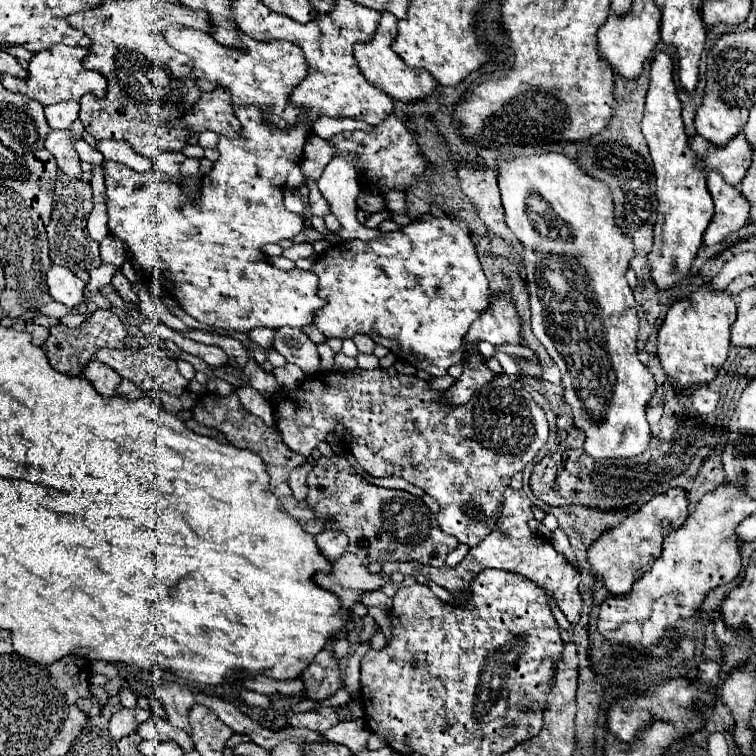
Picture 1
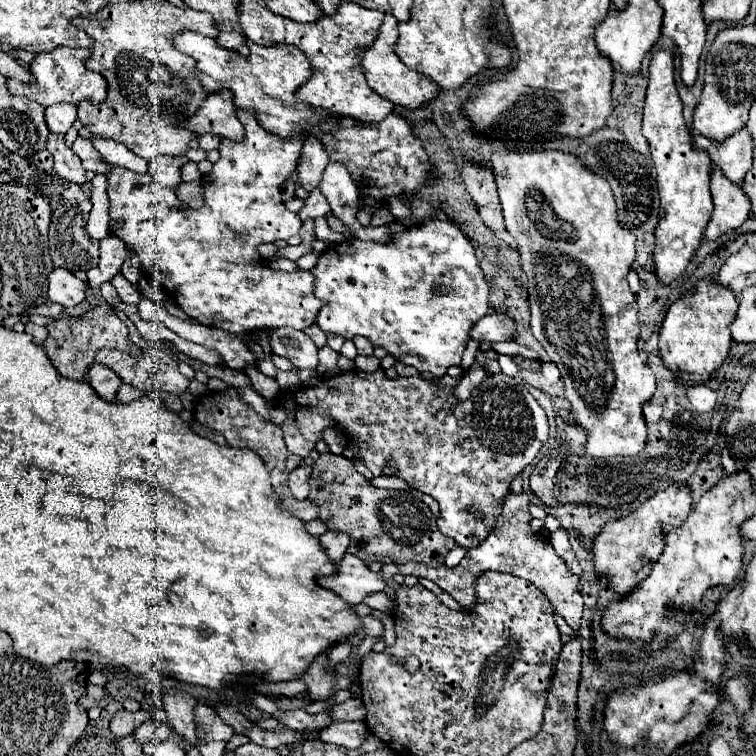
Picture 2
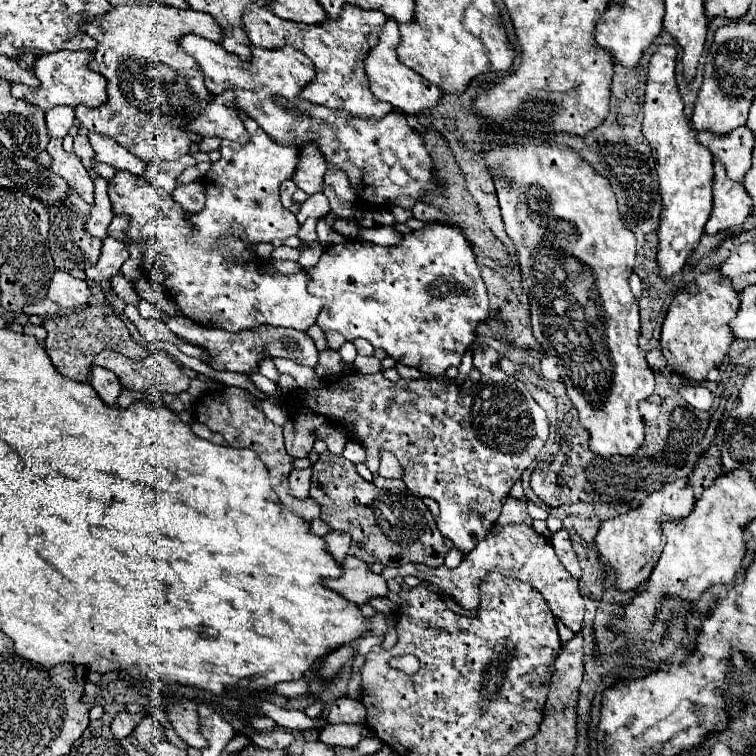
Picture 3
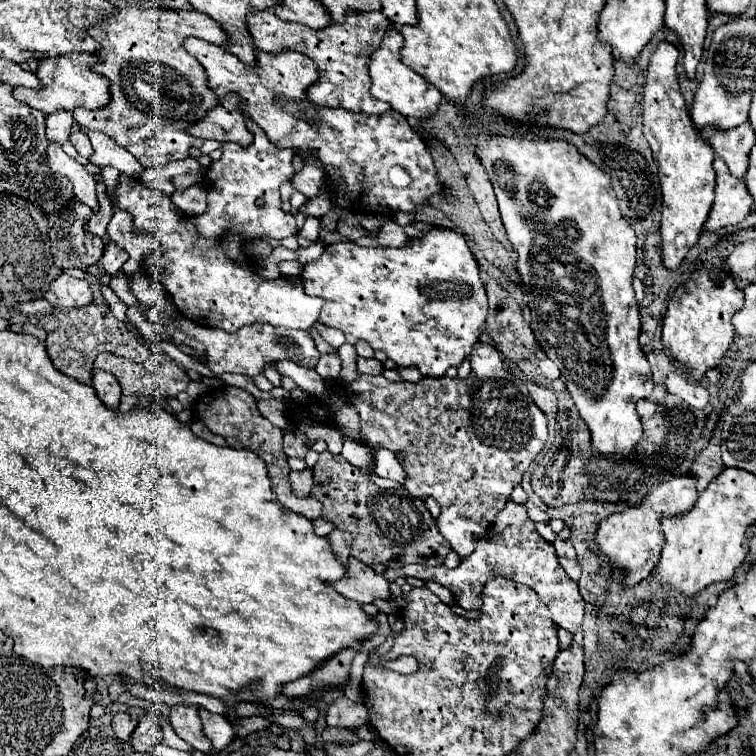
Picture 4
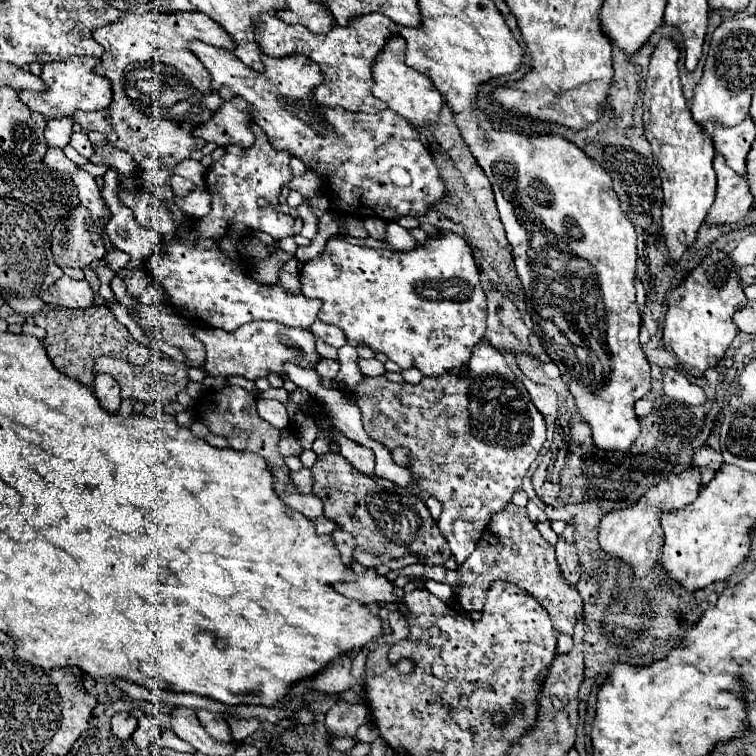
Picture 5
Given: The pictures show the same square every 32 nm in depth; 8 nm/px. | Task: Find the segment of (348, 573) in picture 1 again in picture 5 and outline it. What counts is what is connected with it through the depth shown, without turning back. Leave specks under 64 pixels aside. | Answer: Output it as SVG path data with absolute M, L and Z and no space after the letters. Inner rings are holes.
M352 560L350 570L354 572L354 582L338 582L334 590L346 598L358 600L362 604L376 604L376 602L400 602L398 596L392 592L392 582L386 576L376 574L374 568L366 568L360 562Z

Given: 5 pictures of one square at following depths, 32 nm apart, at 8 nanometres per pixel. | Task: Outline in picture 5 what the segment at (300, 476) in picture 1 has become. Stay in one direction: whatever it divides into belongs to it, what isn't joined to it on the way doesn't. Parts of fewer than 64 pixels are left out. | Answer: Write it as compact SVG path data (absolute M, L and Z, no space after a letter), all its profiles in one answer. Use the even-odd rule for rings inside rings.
M302 468L298 472L290 472L292 476L292 484L300 494L310 494L312 492L312 472Z

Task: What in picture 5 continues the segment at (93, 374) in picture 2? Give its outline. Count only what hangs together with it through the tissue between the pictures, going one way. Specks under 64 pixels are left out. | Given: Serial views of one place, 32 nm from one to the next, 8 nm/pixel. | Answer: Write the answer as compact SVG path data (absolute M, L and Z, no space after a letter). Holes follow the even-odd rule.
M96 372L94 376L94 396L100 400L102 408L108 412L118 412L120 408L120 386L112 376L104 376L104 372Z

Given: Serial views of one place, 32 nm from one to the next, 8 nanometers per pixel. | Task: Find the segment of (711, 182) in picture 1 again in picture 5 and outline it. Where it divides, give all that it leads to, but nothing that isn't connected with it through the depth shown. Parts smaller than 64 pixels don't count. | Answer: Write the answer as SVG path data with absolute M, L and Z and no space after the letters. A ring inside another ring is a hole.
M722 156L714 158L714 170L718 176L716 186L716 200L708 210L706 222L708 226L722 226L722 224L736 224L744 220L748 210L752 210L754 200L748 190L748 182L734 174Z

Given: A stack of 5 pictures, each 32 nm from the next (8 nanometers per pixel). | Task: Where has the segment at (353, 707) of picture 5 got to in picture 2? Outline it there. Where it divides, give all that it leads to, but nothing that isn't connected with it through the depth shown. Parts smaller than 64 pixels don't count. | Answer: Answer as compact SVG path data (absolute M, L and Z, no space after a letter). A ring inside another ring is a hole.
M350 698L344 704L332 706L334 720L364 720L366 710L358 698Z

